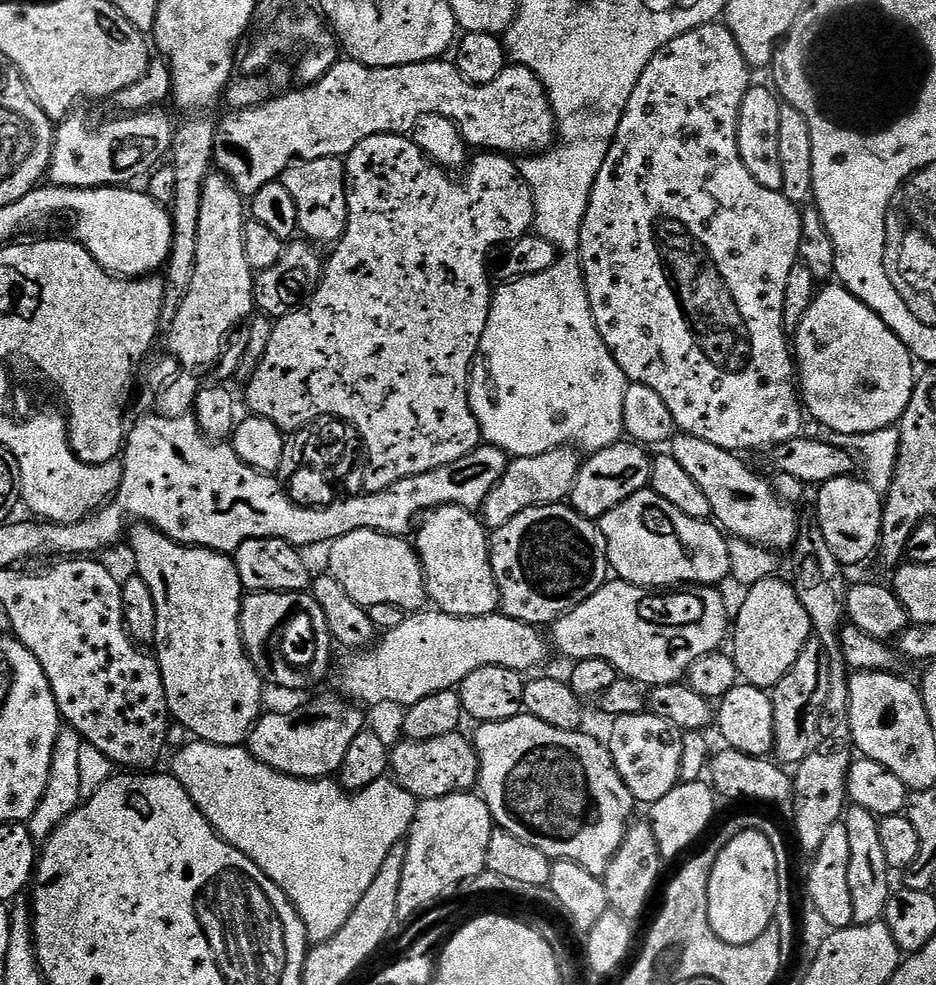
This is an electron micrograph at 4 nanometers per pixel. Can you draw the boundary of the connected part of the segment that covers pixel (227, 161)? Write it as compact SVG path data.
M347 58L337 59L336 65L328 71L321 80L317 80L314 84L297 87L297 92L288 92L285 96L269 98L260 105L259 108L247 108L235 114L228 114L228 117L221 122L220 128L216 132L216 147L214 149L214 164L223 175L228 177L229 182L239 190L241 196L251 198L255 192L262 190L262 186L279 181L284 175L284 171L301 160L313 160L314 158L322 158L323 156L339 156L347 158L354 150L354 146L358 146L358 142L366 142L366 138L374 138L375 136L399 136L401 134L411 133L412 128L418 122L418 118L422 118L426 114L442 114L442 118L446 118L450 122L454 122L454 126L458 126L458 130L462 134L462 138L472 150L487 150L492 154L507 154L512 158L523 158L529 154L543 154L553 147L554 141L558 136L556 127L556 116L552 112L552 107L548 101L548 92L542 86L542 82L528 68L519 66L509 66L504 69L502 74L498 74L498 78L494 78L494 82L489 84L471 84L468 79L463 76L455 63L448 58L437 58L427 60L426 62L418 62L417 64L404 64L400 68L367 68L364 64L359 64L357 60L349 60Z

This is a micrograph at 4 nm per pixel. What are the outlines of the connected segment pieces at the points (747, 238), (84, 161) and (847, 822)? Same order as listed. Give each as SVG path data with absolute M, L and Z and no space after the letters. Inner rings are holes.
M713 22L711 24L698 26L678 38L674 38L666 46L662 46L662 50L658 50L654 54L654 58L650 58L646 70L642 70L642 78L638 78L638 86L634 86L634 94L630 94L630 102L626 102L626 110L622 114L622 122L618 126L618 134L606 154L606 162L602 162L602 170L598 170L598 178L592 187L590 202L586 210L586 218L582 222L580 250L578 253L580 265L584 271L584 281L586 282L586 290L588 291L590 310L592 311L594 322L598 326L598 334L602 338L602 342L606 342L610 354L616 359L624 375L628 377L631 383L648 386L650 390L654 390L655 393L658 394L658 398L662 398L663 402L666 402L667 409L673 414L677 429L679 429L683 435L702 438L702 442L710 442L722 450L737 454L752 452L755 448L771 450L778 447L779 444L785 444L786 442L795 440L801 435L800 427L803 426L804 420L806 421L806 412L802 407L802 397L798 391L798 369L794 363L794 352L790 347L789 333L784 331L786 281L790 270L794 270L794 266L798 262L800 242L804 238L802 234L802 212L797 205L792 204L786 199L783 192L766 190L766 186L758 186L758 182L754 182L750 170L746 170L746 166L740 157L738 138L736 137L738 134L738 110L742 110L742 98L746 98L746 90L750 87L748 75L750 75L750 69L746 58L742 58L742 50L738 50L738 42L734 42L734 34L730 34L727 24L723 22Z
M164 110L120 114L117 120L96 125L92 125L84 116L73 114L59 121L56 128L47 179L57 188L114 188L131 185L136 182L132 180L155 169L160 162L156 160L163 156L165 159L171 153L176 130L177 125L172 124Z
M849 807L842 822L846 826L846 835L850 838L850 902L854 902L853 925L867 925L879 921L884 915L888 898L894 891L894 885L888 875L890 869L886 854L882 851L882 837L878 835L880 821L870 810Z

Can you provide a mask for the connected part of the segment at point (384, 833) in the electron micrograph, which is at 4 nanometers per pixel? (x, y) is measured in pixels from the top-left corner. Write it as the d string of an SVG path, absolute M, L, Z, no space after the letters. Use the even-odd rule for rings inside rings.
M203 742L191 743L186 745L173 758L172 768L170 768L171 775L175 776L177 782L184 787L186 794L190 794L194 806L198 806L198 810L202 810L205 818L212 823L213 830L230 846L242 850L242 854L246 854L246 858L250 858L254 862L254 866L258 866L258 870L262 870L262 874L266 874L266 878L273 880L288 895L289 902L296 907L300 921L304 923L309 941L313 945L317 945L324 944L330 938L334 938L334 934L338 934L338 930L342 930L342 926L346 926L346 918L350 918L354 906L358 906L358 902L362 902L362 894L366 894L366 890L370 890L370 882L374 882L374 874L378 874L382 862L386 862L386 854L390 854L390 850L394 850L394 846L401 843L412 831L412 823L416 817L416 805L418 803L416 797L409 794L392 778L374 782L369 788L362 788L359 792L349 792L347 788L341 786L332 778L303 780L302 778L282 774L278 770L258 762L258 758L254 758L247 747L244 746L218 746L217 744L205 744Z

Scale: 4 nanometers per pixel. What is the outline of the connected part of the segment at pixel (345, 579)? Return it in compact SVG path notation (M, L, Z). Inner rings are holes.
M358 530L342 538L331 541L328 552L327 571L338 582L342 582L346 594L354 598L364 608L370 606L398 606L405 610L420 610L426 604L424 567L420 565L420 555L407 539L396 534Z

